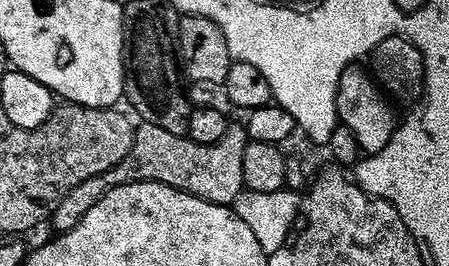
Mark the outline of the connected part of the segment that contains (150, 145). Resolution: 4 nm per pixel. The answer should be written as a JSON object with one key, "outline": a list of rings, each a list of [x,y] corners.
{"outline":[[[141,124],[136,130],[134,147],[118,167],[106,171],[102,175],[94,175],[94,179],[86,179],[86,183],[78,183],[62,203],[58,203],[58,211],[50,222],[57,234],[69,233],[86,219],[86,214],[99,203],[112,189],[130,183],[162,183],[166,187],[174,187],[183,193],[194,195],[203,201],[215,205],[235,206],[240,194],[245,192],[242,162],[246,160],[246,147],[250,144],[248,130],[243,124],[229,124],[226,135],[218,143],[203,145],[194,143],[188,136],[170,135],[170,131],[162,131],[162,127]]]}

